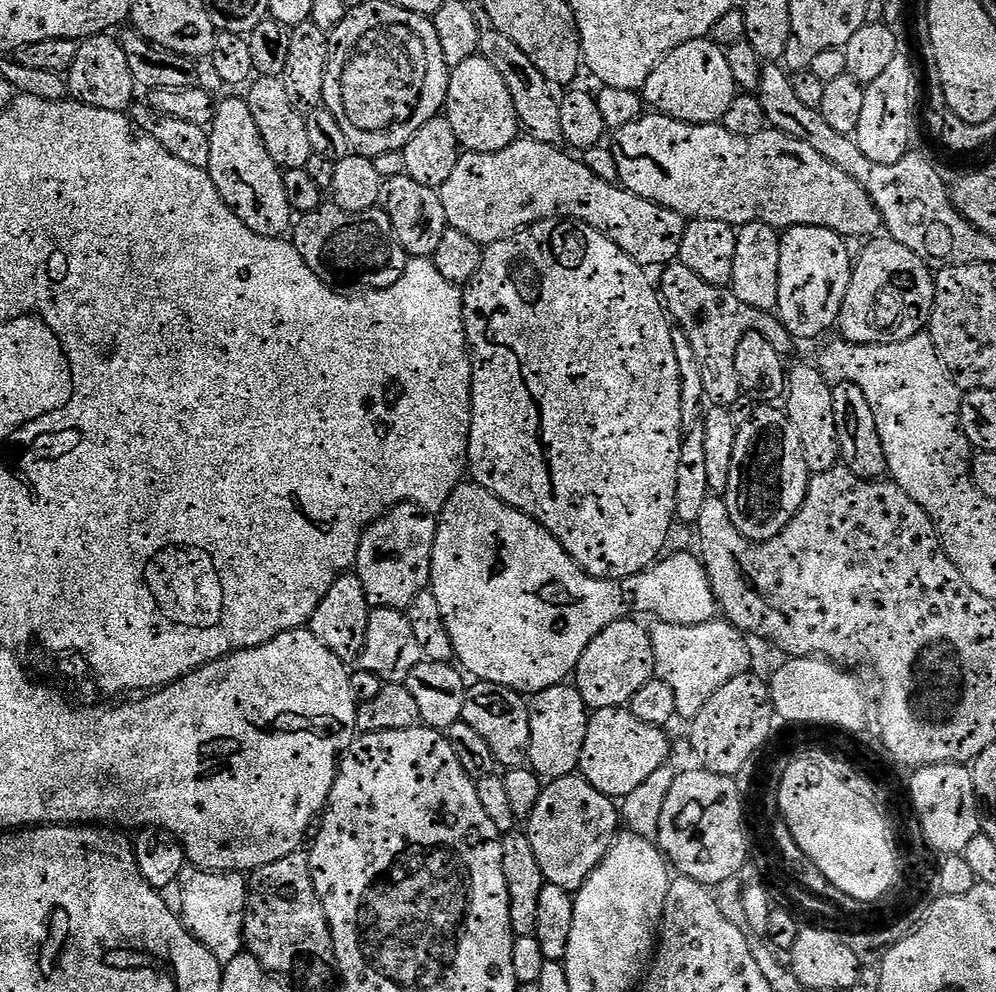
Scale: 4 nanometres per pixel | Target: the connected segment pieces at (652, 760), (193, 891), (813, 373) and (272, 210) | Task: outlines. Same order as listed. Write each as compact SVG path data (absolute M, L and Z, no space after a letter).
M627 707L595 709L584 732L584 745L580 748L579 775L603 796L626 797L630 790L638 790L654 770L669 763L666 733L664 728L642 722Z
M188 864L178 877L176 890L180 892L178 915L189 935L214 954L218 961L238 958L244 944L244 911L248 897L245 875L237 872L204 872Z
M819 367L796 368L786 376L786 411L788 421L798 430L802 454L806 458L809 473L828 472L841 463L838 430L835 428L835 416L832 397L833 385L825 380Z
M232 96L216 104L216 113L212 115L208 132L206 171L224 199L225 206L231 208L247 228L254 230L254 234L280 238L289 231L294 213L286 202L284 172L274 158L266 154L266 146L258 134L258 126L254 126L254 116L250 114L247 99L240 97L239 100Z

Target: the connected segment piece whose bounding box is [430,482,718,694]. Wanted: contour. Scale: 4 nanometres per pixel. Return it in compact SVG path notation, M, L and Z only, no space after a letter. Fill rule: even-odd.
M472 482L461 483L460 487L452 491L446 503L438 513L438 523L436 525L436 537L432 546L432 578L430 590L438 602L438 610L442 612L444 626L448 631L448 636L452 640L452 651L459 667L463 669L469 677L485 684L497 684L503 688L509 688L511 692L521 694L535 694L552 688L556 684L563 684L575 673L578 662L590 646L592 639L606 626L610 626L619 620L629 619L636 612L656 612L655 619L662 624L673 624L674 626L698 626L711 620L717 619L718 605L716 595L712 592L712 587L708 581L708 575L704 573L703 563L695 555L688 552L676 552L673 556L665 555L655 566L630 576L627 580L600 580L596 576L590 576L580 565L575 564L567 550L558 543L550 533L548 533L537 520L531 520L525 512L520 512L508 504L502 503L492 492L487 492L485 488L477 486Z

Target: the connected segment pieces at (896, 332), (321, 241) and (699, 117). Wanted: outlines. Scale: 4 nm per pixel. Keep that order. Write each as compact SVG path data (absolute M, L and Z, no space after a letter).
M880 238L869 239L855 257L850 286L842 302L838 332L849 344L906 342L906 338L923 333L932 317L937 285L932 280L933 269L914 250L906 250L902 242L876 239Z
M321 206L303 213L295 221L290 240L306 266L323 284L345 294L373 292L394 286L394 282L402 278L410 259L396 243L392 223L383 210L347 212L335 206Z
M712 38L691 40L663 56L654 66L642 89L642 100L659 115L680 120L683 124L715 124L723 121L730 102L738 94L736 76L728 56Z

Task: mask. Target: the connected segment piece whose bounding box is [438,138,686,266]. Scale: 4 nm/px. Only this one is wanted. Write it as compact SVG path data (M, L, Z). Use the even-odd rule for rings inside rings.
M517 138L510 146L497 153L465 151L454 166L454 174L450 174L450 178L446 178L446 182L438 190L449 229L456 229L476 244L487 246L543 220L579 220L582 224L597 228L641 266L667 266L677 259L680 239L684 236L686 227L685 217L660 204L638 198L623 186L615 183L612 185L610 181L595 176L582 161L567 156L572 154L559 151L562 150L557 145L543 144L529 138Z

